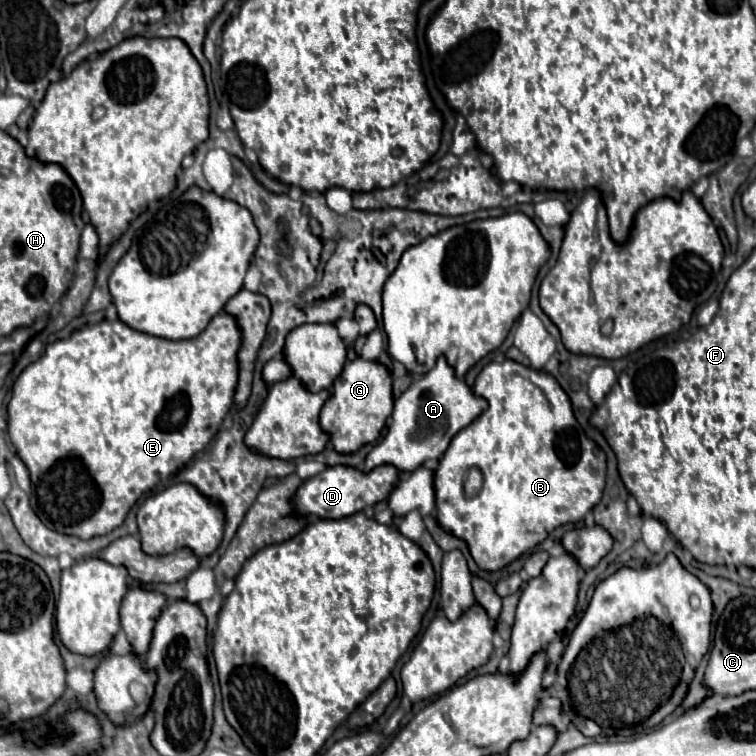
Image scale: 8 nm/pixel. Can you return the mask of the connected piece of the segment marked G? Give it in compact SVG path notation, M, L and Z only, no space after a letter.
M357 357L347 363L343 373L335 379L331 397L321 409L319 423L329 435L329 443L337 453L349 455L359 451L363 445L377 441L389 415L393 413L393 389L389 371L377 361L365 361Z

